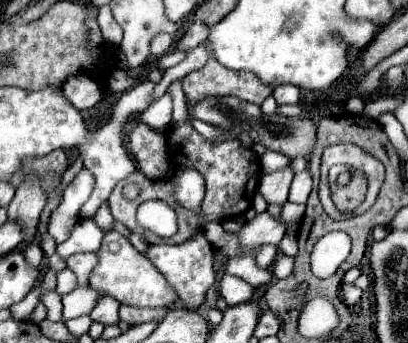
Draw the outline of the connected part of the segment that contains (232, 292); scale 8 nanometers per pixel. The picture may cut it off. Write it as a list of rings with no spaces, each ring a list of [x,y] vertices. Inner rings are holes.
[[[229,273],[221,277],[219,291],[221,291],[221,297],[225,297],[227,305],[237,305],[253,297],[253,287],[247,281],[241,281],[239,277],[233,277]]]

